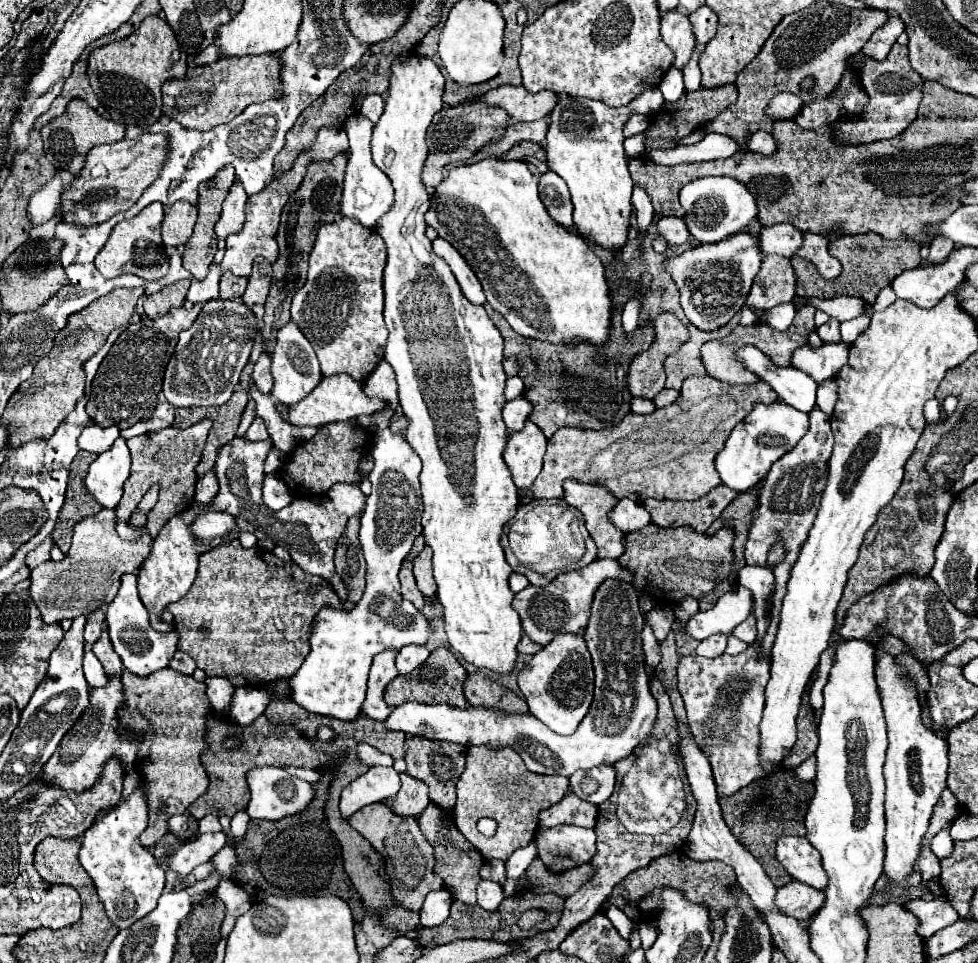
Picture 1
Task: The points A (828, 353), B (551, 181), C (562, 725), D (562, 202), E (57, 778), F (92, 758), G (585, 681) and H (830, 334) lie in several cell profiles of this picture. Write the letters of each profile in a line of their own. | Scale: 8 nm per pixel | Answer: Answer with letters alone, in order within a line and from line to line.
A
B D
C G
E F
H

